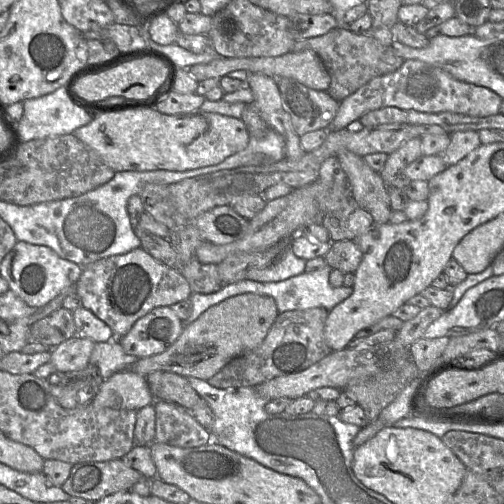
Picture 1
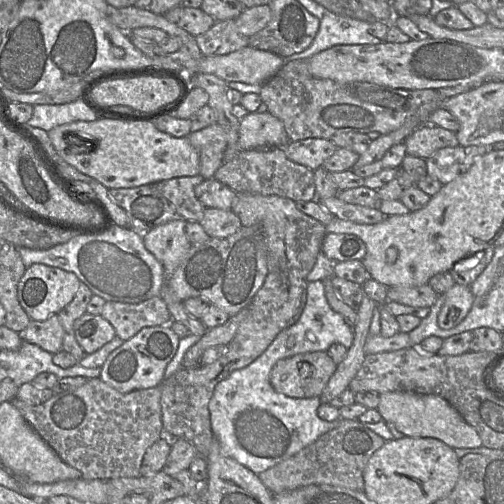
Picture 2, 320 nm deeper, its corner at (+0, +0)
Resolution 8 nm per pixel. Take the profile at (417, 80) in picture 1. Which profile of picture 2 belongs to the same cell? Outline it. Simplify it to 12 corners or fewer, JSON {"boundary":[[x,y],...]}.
{"boundary":[[308,138],[284,147],[289,160],[312,171],[323,166],[338,147]]}

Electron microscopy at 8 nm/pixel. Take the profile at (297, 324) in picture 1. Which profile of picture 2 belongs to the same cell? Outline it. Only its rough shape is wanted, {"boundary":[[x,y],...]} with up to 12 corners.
{"boundary":[[327,352],[279,360],[269,379],[288,397],[320,397],[336,368]]}

